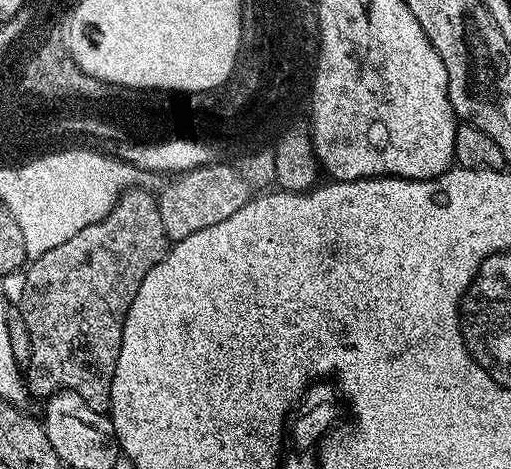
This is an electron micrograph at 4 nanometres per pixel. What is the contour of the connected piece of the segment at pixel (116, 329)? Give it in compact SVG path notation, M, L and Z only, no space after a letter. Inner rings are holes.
M135 188L130 192L119 195L119 201L115 207L104 216L97 224L89 224L89 228L81 228L77 236L65 240L65 244L57 244L57 248L49 248L40 258L30 259L29 265L25 270L25 288L23 289L23 301L21 309L25 316L25 328L29 328L29 340L33 344L33 356L31 363L25 367L25 381L28 391L35 394L40 400L46 400L59 390L72 390L81 396L97 412L107 414L111 409L111 385L113 384L113 372L117 368L117 356L121 348L121 336L123 335L123 325L125 316L133 304L133 296L137 296L137 288L141 288L141 280L149 276L149 268L153 268L159 263L168 252L169 239L165 232L165 224L161 224L161 212L156 195L147 188Z

